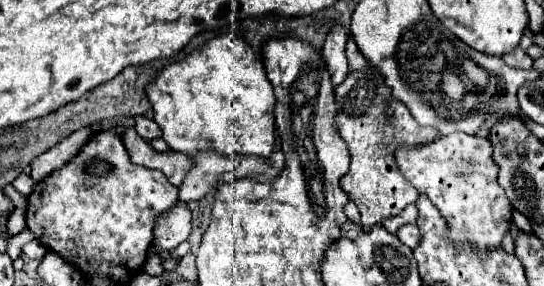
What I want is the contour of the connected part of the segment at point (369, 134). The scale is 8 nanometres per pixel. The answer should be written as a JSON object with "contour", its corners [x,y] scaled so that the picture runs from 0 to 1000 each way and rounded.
{"contour":[[[688,234],[647,248],[618,311],[618,451],[632,479],[643,535],[643,598],[625,626],[629,661],[658,717],[665,752],[665,801],[702,787],[706,766],[728,759],[754,710],[765,710],[772,675],[743,633],[732,605],[724,535],[735,507],[776,514],[805,479],[798,451],[772,444],[750,381],[717,346],[717,311],[706,297],[702,262]]]}

